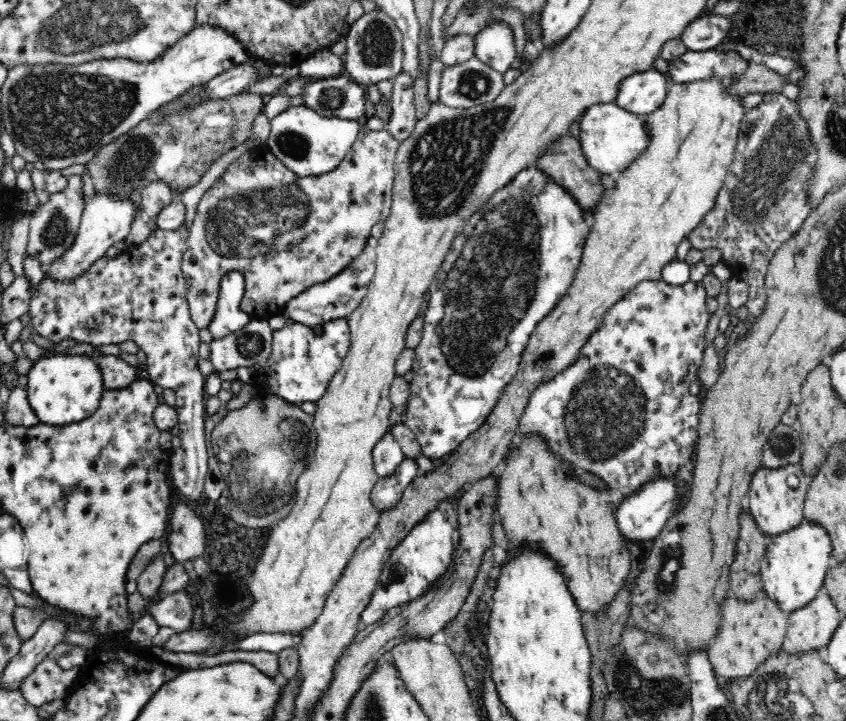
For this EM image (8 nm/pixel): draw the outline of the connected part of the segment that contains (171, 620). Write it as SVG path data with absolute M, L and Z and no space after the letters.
M180 591L166 594L159 601L151 602L145 612L149 612L158 625L168 626L180 634L192 629L194 620L199 616L196 614L196 608L200 610L200 606L196 606L190 596L187 596L184 591Z

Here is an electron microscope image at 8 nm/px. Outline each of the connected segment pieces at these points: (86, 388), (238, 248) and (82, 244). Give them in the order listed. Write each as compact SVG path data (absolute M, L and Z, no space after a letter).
M52 355L31 366L27 374L28 400L40 422L45 425L69 425L88 418L97 409L104 391L100 361L89 355Z
M363 121L359 128L358 136L348 150L344 160L329 173L321 174L315 177L298 178L294 173L288 170L270 151L265 147L256 146L248 149L245 153L236 158L224 172L214 181L212 186L203 194L199 202L193 223L187 232L187 251L184 257L181 269L185 277L187 286L185 297L189 304L190 318L198 328L204 328L211 320L214 314L215 304L219 295L219 284L221 278L229 272L236 271L242 273L245 280L245 293L243 294L240 310L249 316L249 320L266 321L274 316L280 316L285 310L285 306L301 292L315 284L327 281L339 272L356 256L362 252L364 243L370 238L370 230L374 224L384 222L391 211L391 192L393 185L393 176L395 173L393 160L400 142L394 140L392 135L382 130L371 130Z
M97 194L91 202L85 203L81 214L81 221L74 242L64 254L54 260L52 264L45 266L45 278L55 282L72 282L74 278L88 272L88 268L94 265L100 258L107 257L108 250L116 244L123 242L130 232L133 214L137 211L133 200L122 200L113 194Z

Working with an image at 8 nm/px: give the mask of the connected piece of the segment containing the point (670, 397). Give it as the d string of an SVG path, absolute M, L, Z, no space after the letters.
M660 277L656 280L644 279L634 285L620 300L614 304L601 316L598 326L588 335L588 338L579 348L575 360L560 373L555 374L550 380L534 389L530 397L530 402L520 422L515 425L515 431L524 433L538 433L540 437L546 437L553 454L562 454L561 458L574 462L580 470L599 476L610 487L603 492L600 502L608 503L614 507L628 494L634 494L636 490L642 488L646 482L652 482L654 477L674 476L680 465L690 462L692 448L697 442L697 424L700 414L700 405L703 403L705 391L698 376L698 367L702 364L704 354L704 338L706 336L706 324L710 318L710 312L706 307L708 292L702 281L692 281L688 279L679 285L672 285L666 279Z

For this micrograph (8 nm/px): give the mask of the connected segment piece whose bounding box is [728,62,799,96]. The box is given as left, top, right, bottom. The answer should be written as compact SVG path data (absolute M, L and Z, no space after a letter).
M752 62L750 66L747 66L744 76L735 85L728 85L728 91L744 96L753 92L784 94L786 86L794 86L796 90L799 90L798 82L788 81L786 77L772 72L770 68Z

